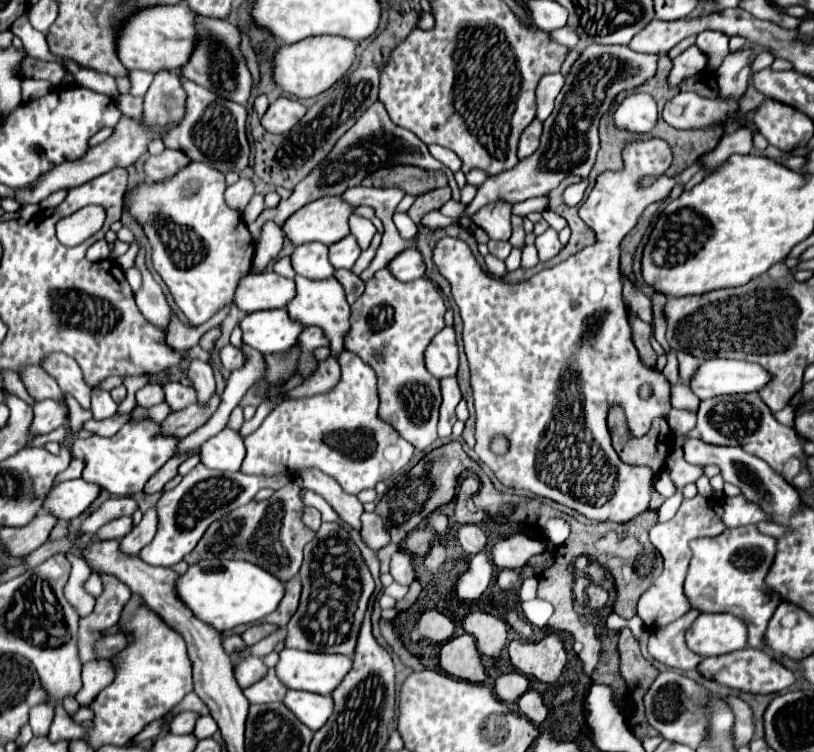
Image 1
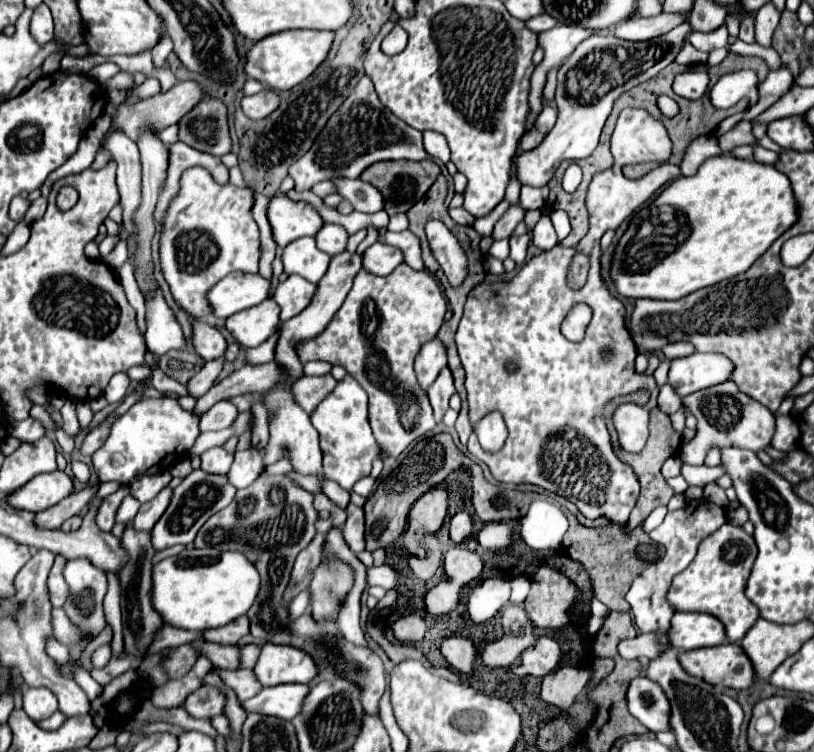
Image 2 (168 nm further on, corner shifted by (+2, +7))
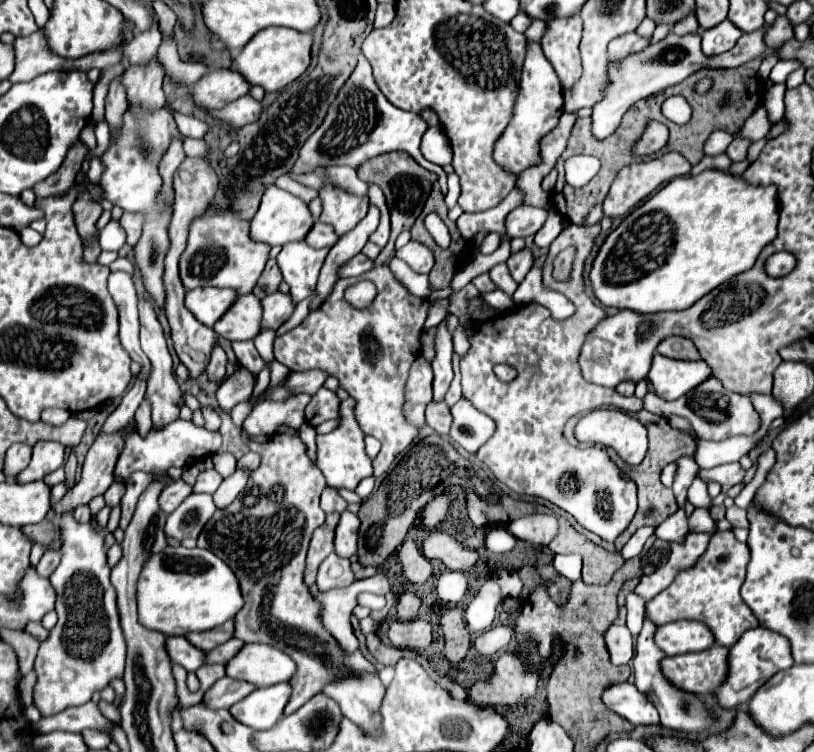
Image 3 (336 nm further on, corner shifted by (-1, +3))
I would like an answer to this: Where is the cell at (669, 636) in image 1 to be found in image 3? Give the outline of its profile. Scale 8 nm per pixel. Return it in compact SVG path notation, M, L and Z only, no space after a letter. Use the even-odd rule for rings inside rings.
M612 625L606 631L606 643L610 651L610 659L614 665L628 665L634 657L634 641L628 627Z

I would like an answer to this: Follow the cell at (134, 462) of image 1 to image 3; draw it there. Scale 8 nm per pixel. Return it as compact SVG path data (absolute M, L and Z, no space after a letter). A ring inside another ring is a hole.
M180 417L160 429L152 427L146 437L140 437L136 423L130 423L124 429L124 449L116 461L114 475L126 481L134 471L146 469L146 473L164 473L170 467L184 467L188 463L196 463L206 455L214 455L220 451L220 445L220 433L210 433L204 427L196 427L192 421L184 421Z

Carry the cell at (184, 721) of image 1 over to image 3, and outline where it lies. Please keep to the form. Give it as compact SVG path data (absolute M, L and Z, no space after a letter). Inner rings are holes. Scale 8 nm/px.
M222 677L204 693L204 705L208 705L210 709L230 709L234 703L242 701L252 691L254 687L250 687L250 683L240 683L232 677Z

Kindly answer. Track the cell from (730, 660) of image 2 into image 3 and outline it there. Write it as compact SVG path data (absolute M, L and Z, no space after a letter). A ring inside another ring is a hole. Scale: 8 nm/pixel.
M714 645L700 653L664 657L662 667L676 687L706 695L728 679L728 649Z

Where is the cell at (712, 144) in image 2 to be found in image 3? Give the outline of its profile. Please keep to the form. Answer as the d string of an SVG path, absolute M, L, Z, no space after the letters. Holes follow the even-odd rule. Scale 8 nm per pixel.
M714 131L706 143L704 143L704 155L722 155L726 153L728 145L732 143L732 135L730 133L724 133L724 131Z

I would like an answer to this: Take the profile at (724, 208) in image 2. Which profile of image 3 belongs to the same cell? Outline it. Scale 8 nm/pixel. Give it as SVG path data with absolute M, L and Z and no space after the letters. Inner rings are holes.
M706 169L700 175L676 177L636 207L618 225L618 229L606 237L590 271L594 293L606 307L632 309L638 313L688 309L714 287L752 269L760 251L776 239L778 219L776 185L750 185L742 177L718 169Z

